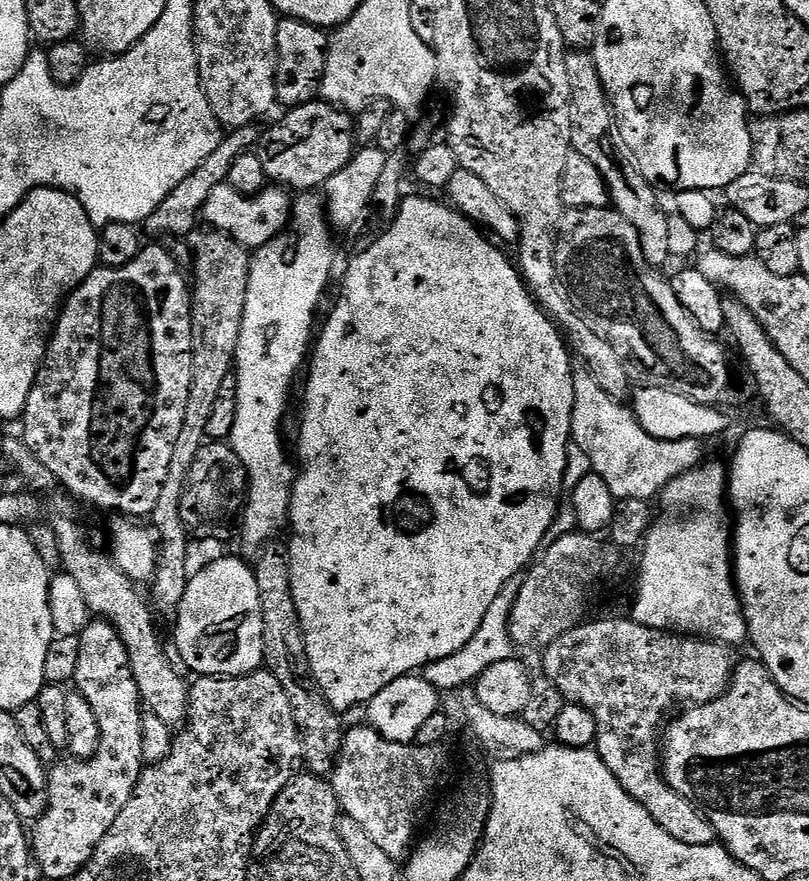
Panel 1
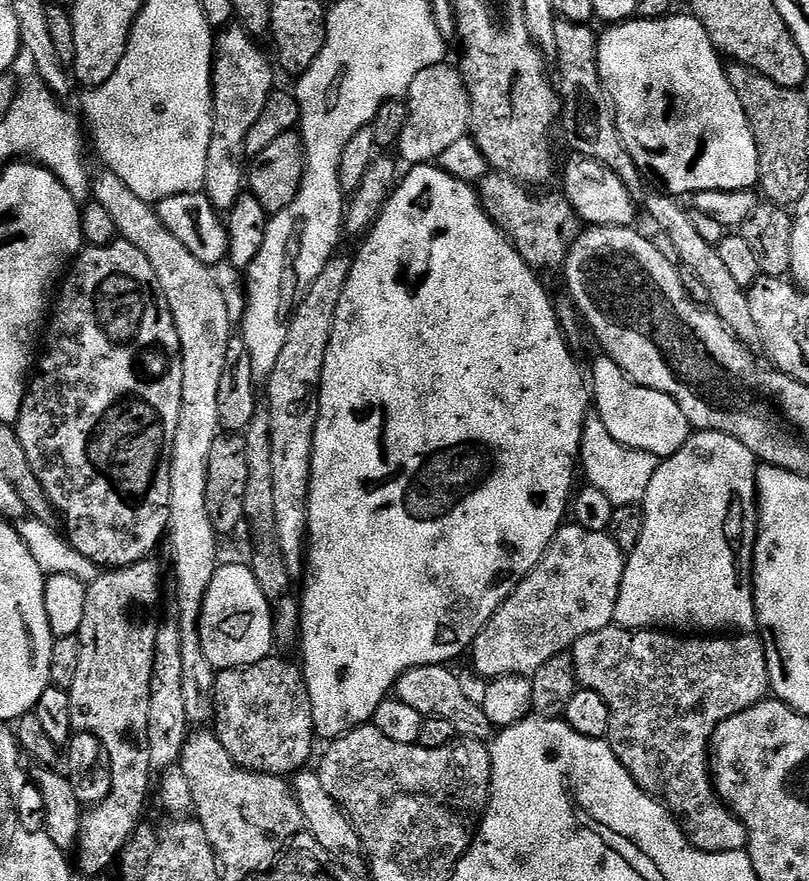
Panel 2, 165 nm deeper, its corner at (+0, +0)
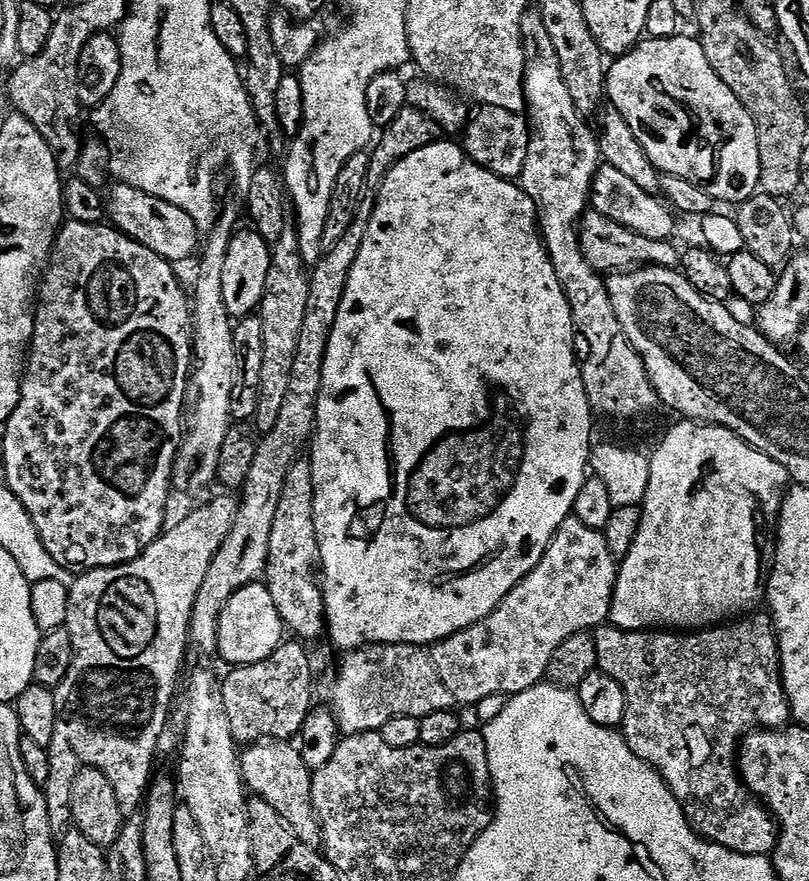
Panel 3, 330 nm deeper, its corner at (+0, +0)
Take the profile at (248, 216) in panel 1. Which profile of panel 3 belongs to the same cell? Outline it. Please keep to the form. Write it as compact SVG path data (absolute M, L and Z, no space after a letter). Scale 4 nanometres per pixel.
M116 182L113 185L113 188L109 187L106 192L106 216L115 227L125 232L134 242L154 250L154 254L173 265L180 266L183 260L190 259L192 255L193 259L197 255L202 236L194 218L190 218L186 210L178 210L178 206L170 206L170 202L154 198L128 184Z

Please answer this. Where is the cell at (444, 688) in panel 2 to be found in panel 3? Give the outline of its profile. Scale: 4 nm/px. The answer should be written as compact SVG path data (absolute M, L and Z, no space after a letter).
M369 644L367 648L357 648L343 659L336 672L336 689L332 692L331 707L336 717L336 727L344 736L379 732L386 722L394 718L409 716L421 720L426 714L434 714L434 710L453 707L450 690L446 690L442 678L438 678L431 655L419 644Z

